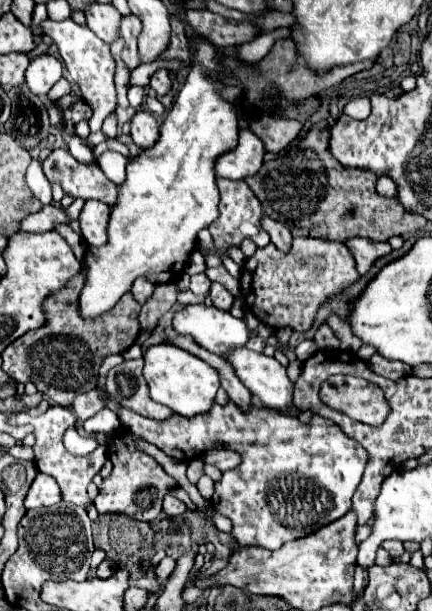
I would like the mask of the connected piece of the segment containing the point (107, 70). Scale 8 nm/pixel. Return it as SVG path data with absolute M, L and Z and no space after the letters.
M70 18L62 20L62 22L44 20L42 28L56 42L60 58L64 60L72 80L80 88L80 96L94 110L94 114L88 120L88 124L90 124L92 132L98 132L102 122L104 122L104 118L110 116L114 112L114 108L116 108L116 90L114 90L116 60L114 60L114 56L110 52L110 46L106 46L106 42L102 42L102 38L98 38L88 26L80 26L74 20L70 20Z

